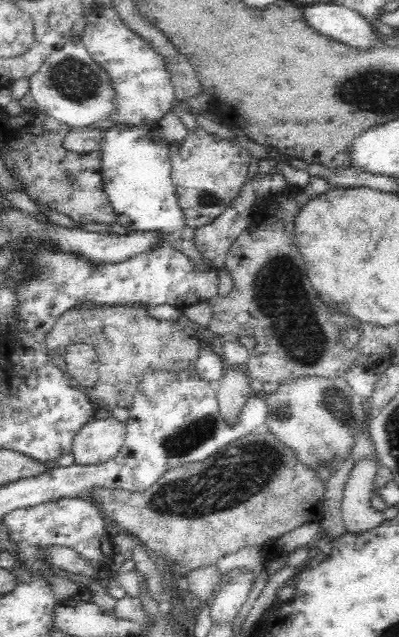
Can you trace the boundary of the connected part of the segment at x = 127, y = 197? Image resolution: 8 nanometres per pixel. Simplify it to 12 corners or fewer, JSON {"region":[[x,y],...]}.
{"region":[[116,124],[96,150],[115,223],[185,227],[168,144]]}

